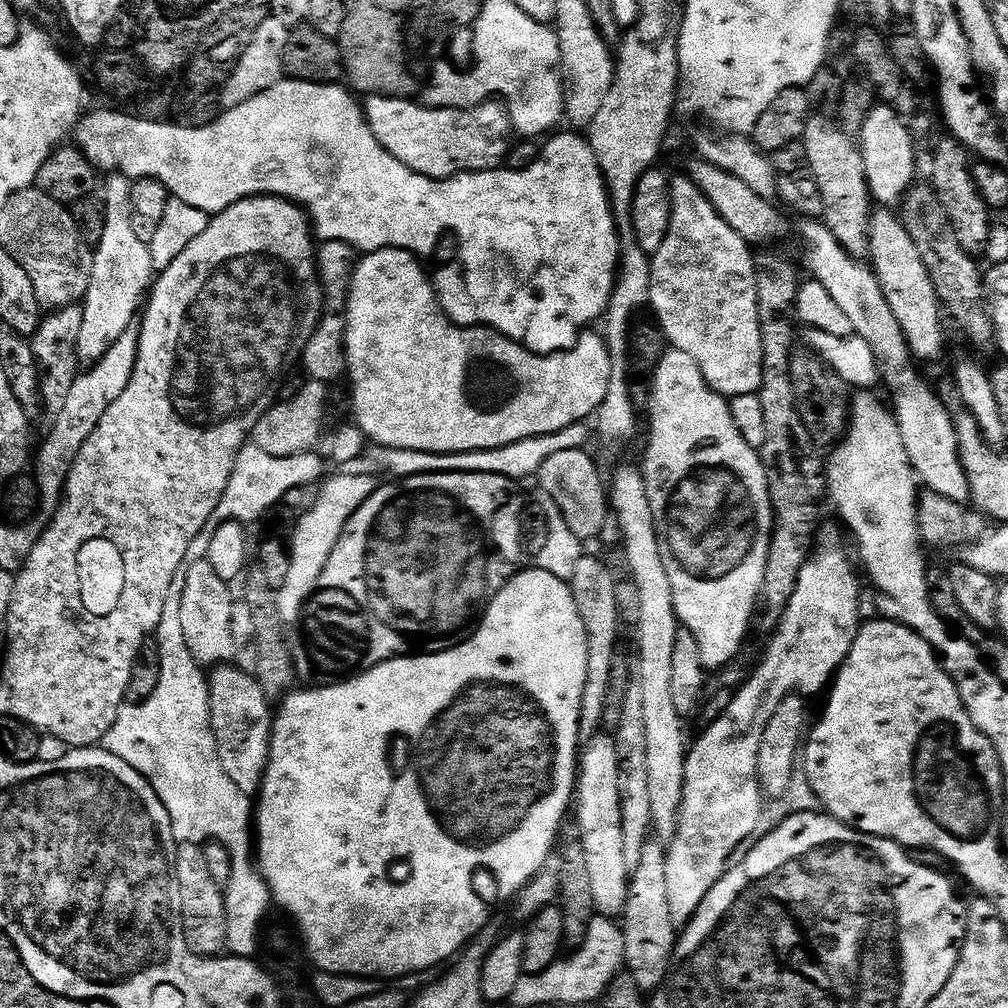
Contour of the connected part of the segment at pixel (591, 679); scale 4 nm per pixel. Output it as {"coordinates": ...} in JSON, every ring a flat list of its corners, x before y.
{"coordinates":[[584,554,577,563,577,569,570,581,572,596,584,619,588,635,588,681,580,707,579,731,596,732,600,728,600,719,604,716,604,699,610,693,612,683,612,647,616,644,616,635,620,632,620,604,616,601,616,580,612,572,596,556]]}

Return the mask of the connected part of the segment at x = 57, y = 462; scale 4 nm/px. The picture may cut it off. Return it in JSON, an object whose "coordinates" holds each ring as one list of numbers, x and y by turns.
{"coordinates":[[128,331,112,344,112,348,101,360,95,361,88,373,77,375,64,400,63,408,55,413,56,425,52,433,44,440,44,449,34,460,36,473,34,479,40,490,39,503,43,504,44,512,57,512,60,502,64,499,64,481,68,479,68,469,80,452,80,447,88,440,88,436,99,425,106,410,126,390,136,365,136,346,138,336,135,331]]}

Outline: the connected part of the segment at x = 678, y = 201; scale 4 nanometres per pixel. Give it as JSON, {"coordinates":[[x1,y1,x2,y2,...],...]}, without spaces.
{"coordinates":[[680,174,680,177,673,179,670,184,670,194,671,194,671,223,670,223,670,240,671,244,670,247,667,249,666,255,663,257,664,265,657,267,654,272,654,279,652,281,651,285,651,295,654,297,654,303,656,302,656,316,658,319,660,319,660,324,662,327,664,327,664,332,662,331,662,336,665,341,668,340,673,349,675,351,681,352,682,354,690,354,690,358,694,358,694,362,698,362,698,366,700,367,700,372,704,375,704,380,706,383,715,390,719,396,723,396,725,398,731,398,733,396,750,396,756,393,759,393,760,391,760,384,763,382,763,360,764,360,764,352,763,352,763,326,761,324,761,318,760,318,760,308,759,308,759,282,755,282,752,284,752,272,757,268,757,264,748,264,748,253,750,252,744,252,744,245,746,244,746,241,743,244,740,244,740,240,736,240,736,236,732,236,732,227,730,227,729,224,725,222,725,220,718,214,718,210,715,206,712,205,709,200,707,200,706,197,702,194,702,190,698,190,698,186,695,184,693,180,688,179,687,175]]}

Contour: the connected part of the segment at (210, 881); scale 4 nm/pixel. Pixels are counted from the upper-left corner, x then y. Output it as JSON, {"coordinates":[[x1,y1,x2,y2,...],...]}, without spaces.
{"coordinates":[[181,844,174,852,174,888,178,893,178,915,182,934,190,951,197,956,219,957,227,942,225,889,206,866,206,854,199,844]]}

